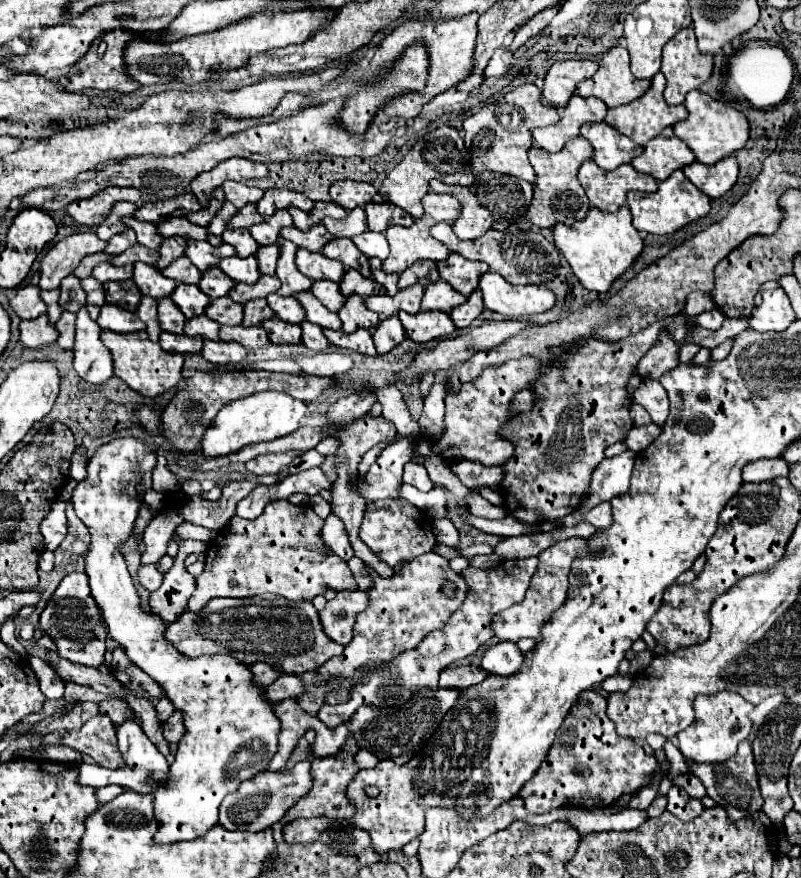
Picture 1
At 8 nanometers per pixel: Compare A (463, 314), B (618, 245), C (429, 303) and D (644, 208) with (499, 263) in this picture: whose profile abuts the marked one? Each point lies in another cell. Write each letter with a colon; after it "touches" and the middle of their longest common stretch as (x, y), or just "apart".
A: apart
B: touches (556, 247)
C: apart
D: apart

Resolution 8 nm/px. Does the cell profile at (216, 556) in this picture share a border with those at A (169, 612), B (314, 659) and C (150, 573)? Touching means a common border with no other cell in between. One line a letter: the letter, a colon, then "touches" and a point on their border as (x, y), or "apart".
A: touches (191, 594)
B: touches (222, 596)
C: apart

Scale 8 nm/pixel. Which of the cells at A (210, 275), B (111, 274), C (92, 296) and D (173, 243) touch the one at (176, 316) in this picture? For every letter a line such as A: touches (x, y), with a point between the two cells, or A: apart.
A: apart
B: apart
C: apart
D: apart

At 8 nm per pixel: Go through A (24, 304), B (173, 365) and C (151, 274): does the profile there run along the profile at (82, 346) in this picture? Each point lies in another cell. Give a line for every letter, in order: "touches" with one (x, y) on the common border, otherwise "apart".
A: apart
B: touches (109, 350)
C: apart

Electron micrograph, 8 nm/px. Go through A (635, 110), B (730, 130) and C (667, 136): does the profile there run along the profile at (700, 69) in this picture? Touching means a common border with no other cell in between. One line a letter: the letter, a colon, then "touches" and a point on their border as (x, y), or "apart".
A: touches (664, 89)
B: touches (687, 93)
C: apart

